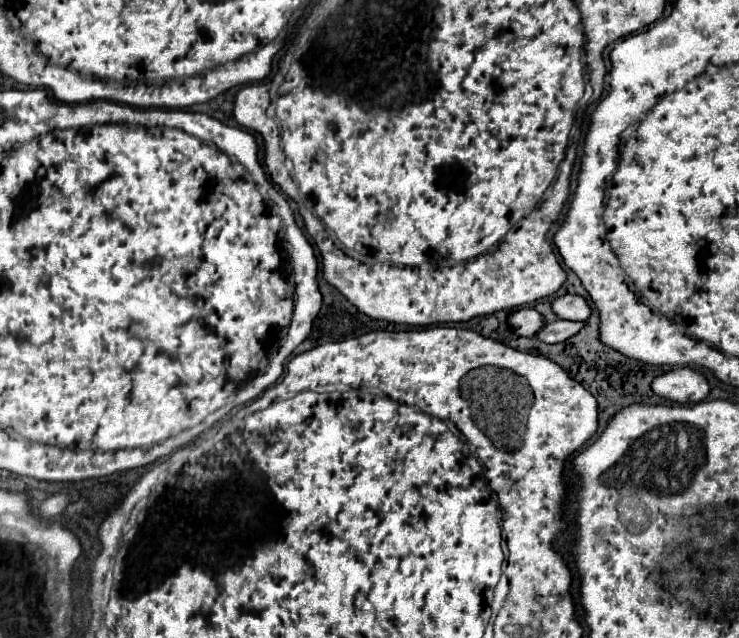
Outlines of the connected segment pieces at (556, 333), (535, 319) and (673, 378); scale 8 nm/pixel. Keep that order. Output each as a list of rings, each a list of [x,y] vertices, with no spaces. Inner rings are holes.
[[[556,320],[546,324],[536,338],[546,342],[546,344],[556,344],[556,342],[564,342],[566,338],[574,336],[578,330],[582,328],[582,322],[570,322],[570,320]]]
[[[522,308],[508,316],[508,324],[518,336],[534,336],[544,326],[544,320],[534,308]]]
[[[676,368],[656,376],[652,382],[654,394],[676,404],[698,404],[710,394],[706,378],[692,368]]]

